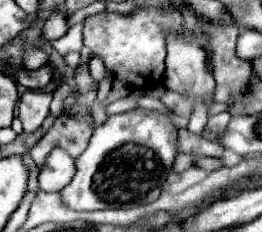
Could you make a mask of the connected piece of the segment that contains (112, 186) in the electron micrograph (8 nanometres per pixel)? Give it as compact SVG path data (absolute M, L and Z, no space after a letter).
M133 109L121 115L111 115L91 135L91 141L81 157L75 159L77 173L61 191L63 203L75 211L119 209L127 203L141 203L149 191L163 183L177 155L175 125L163 113L149 109Z

